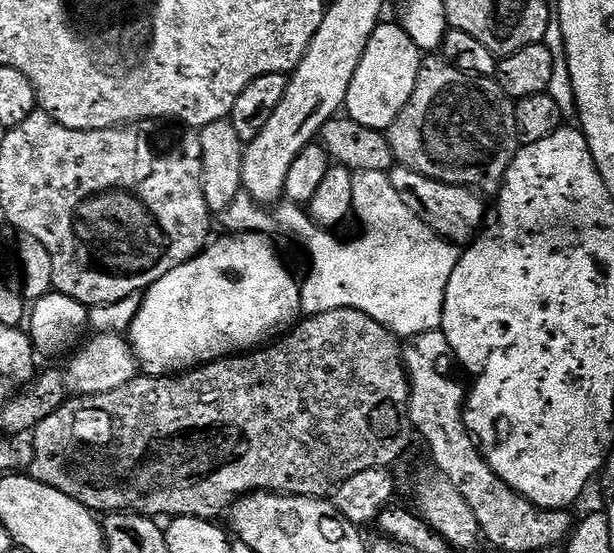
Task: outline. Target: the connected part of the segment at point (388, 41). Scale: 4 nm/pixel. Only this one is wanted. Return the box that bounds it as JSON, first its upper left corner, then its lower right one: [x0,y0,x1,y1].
[344,23,422,132]

